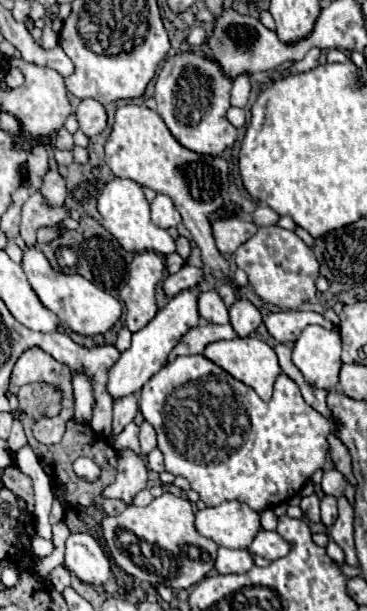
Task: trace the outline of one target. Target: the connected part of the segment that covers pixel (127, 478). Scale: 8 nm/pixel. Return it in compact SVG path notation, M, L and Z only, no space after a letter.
M130 450L118 452L118 476L102 490L102 498L132 504L134 496L144 488L148 488L148 478L142 458Z

